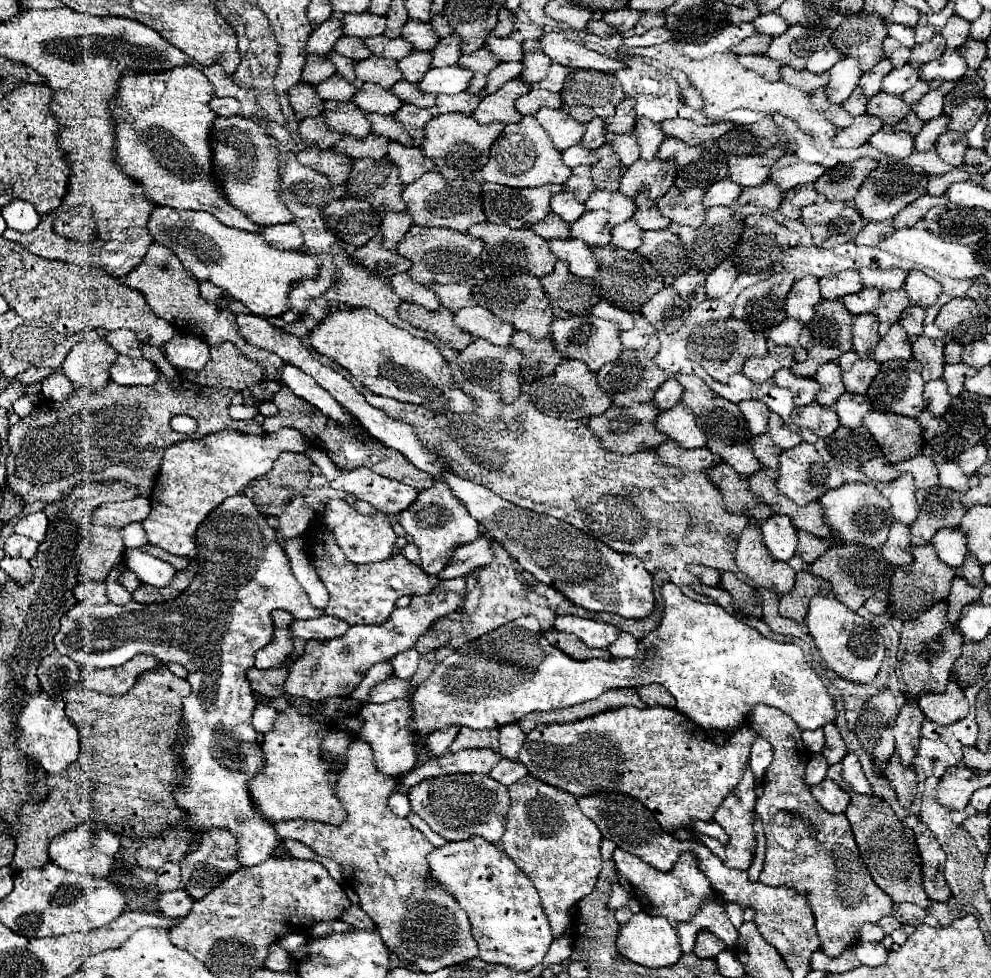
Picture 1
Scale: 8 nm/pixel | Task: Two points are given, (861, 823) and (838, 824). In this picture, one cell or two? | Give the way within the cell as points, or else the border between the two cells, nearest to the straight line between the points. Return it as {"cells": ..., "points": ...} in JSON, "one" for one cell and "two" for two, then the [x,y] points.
{"cells":"two","points":[[844,813],[849,820],[860,856],[868,872],[870,872],[872,880],[890,898]]}

